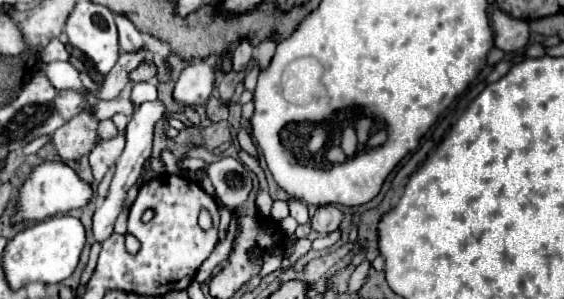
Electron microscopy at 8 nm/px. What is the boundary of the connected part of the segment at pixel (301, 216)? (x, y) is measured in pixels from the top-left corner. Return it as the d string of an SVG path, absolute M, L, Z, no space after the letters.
M291 200L291 202L289 202L289 210L291 210L291 216L293 216L299 224L307 224L307 222L309 222L307 204L303 204L303 202L299 202L299 200Z

